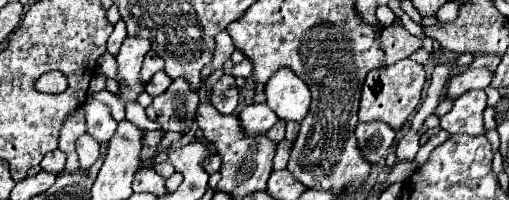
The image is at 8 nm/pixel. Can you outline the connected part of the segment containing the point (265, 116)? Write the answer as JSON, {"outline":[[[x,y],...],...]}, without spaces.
{"outline":[[[259,103],[259,105],[247,105],[239,111],[239,125],[241,125],[241,133],[249,135],[249,137],[255,137],[255,135],[263,135],[267,133],[277,121],[279,117],[265,105],[265,103]]]}

